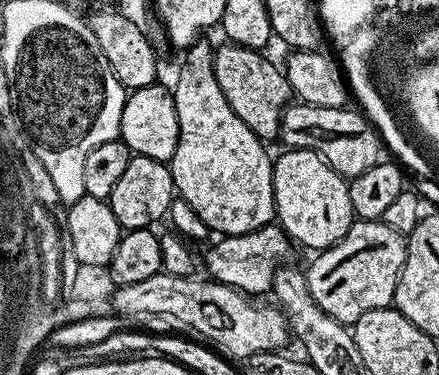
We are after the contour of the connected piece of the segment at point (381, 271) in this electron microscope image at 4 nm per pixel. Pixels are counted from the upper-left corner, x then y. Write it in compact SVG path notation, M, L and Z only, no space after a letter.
M362 219L356 220L349 227L349 231L335 245L330 245L329 248L316 252L315 257L311 261L311 266L306 266L305 274L307 276L308 289L312 293L313 299L319 304L321 311L327 312L329 316L337 320L346 327L354 326L357 319L361 319L361 315L365 315L365 311L373 311L374 309L386 309L394 302L395 288L399 282L399 273L403 269L403 264L407 258L407 243L404 234L393 231L393 227L389 227L382 219L378 221L365 221Z

